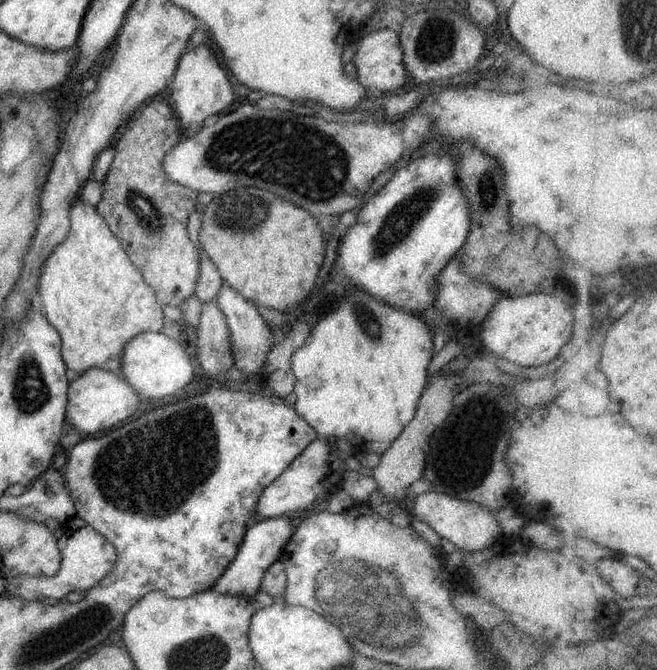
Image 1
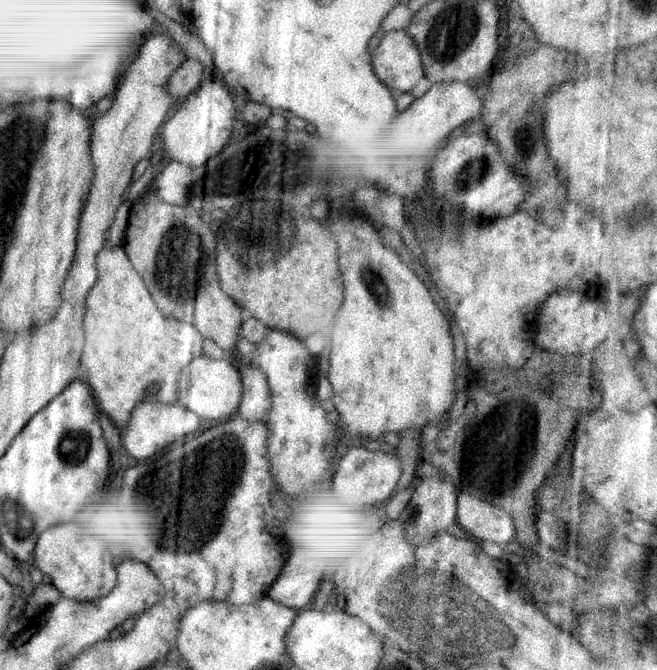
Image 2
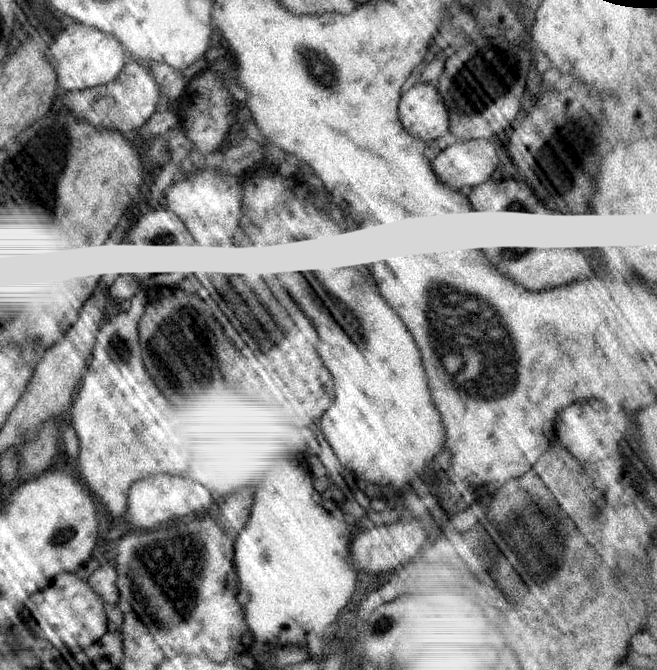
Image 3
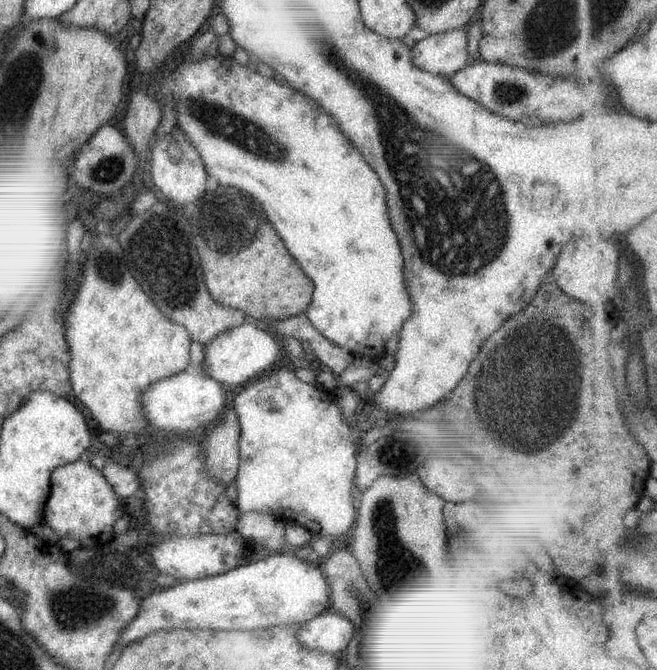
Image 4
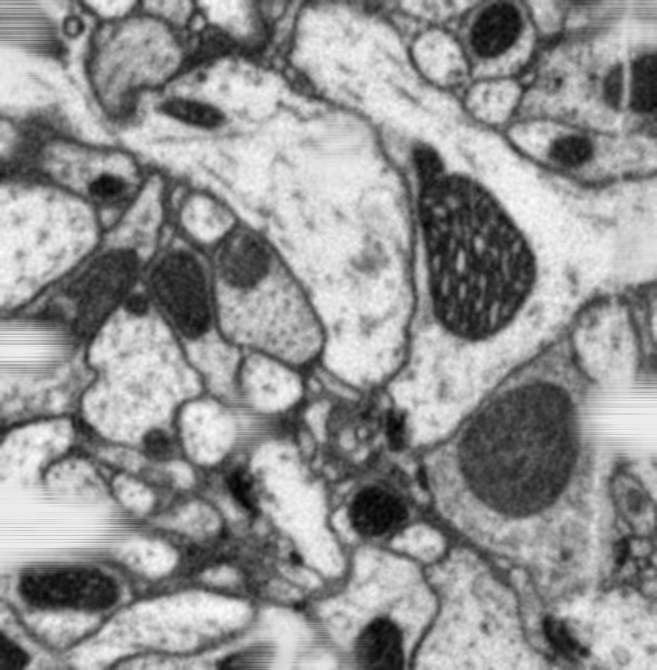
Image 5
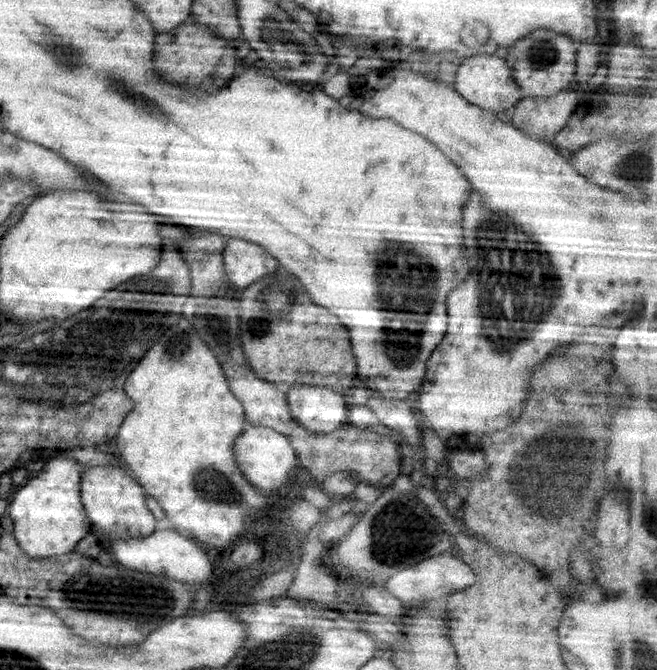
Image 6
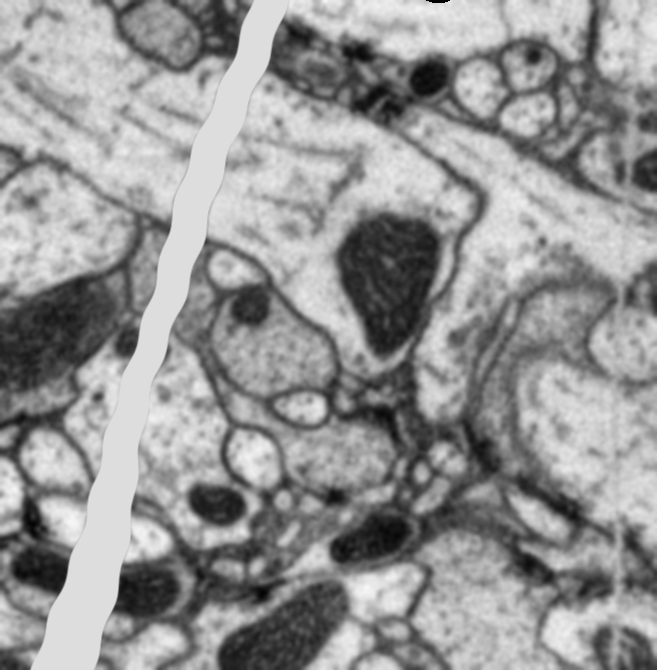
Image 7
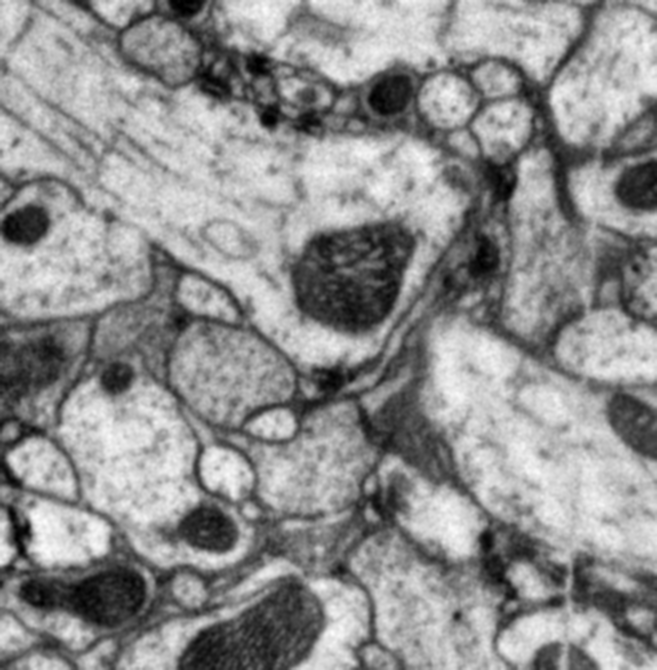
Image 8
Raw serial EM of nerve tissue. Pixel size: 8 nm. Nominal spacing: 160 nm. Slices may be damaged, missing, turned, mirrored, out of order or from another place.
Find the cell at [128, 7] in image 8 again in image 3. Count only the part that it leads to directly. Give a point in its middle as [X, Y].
[84, 57]

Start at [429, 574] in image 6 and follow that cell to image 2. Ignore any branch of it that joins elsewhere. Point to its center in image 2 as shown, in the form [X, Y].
[484, 522]

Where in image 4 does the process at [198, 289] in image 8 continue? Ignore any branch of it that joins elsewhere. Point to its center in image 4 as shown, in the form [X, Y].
[177, 171]

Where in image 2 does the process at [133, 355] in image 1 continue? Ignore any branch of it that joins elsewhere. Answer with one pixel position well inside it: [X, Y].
[210, 388]

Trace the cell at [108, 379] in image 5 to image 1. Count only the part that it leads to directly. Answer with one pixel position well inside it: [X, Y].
[90, 292]

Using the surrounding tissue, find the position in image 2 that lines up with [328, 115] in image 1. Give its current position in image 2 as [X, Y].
[340, 124]

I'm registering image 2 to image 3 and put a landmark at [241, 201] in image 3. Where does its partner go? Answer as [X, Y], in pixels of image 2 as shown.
[229, 154]

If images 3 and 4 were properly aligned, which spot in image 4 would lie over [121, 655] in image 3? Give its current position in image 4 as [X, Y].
[132, 548]

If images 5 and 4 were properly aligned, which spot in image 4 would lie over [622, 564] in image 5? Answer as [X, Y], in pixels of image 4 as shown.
[634, 493]

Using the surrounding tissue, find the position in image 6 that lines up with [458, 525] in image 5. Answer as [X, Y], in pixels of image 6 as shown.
[493, 549]

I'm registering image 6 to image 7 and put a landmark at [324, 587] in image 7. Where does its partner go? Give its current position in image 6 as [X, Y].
[349, 588]

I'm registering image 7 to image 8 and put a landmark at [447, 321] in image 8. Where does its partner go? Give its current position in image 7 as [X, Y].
[484, 304]

